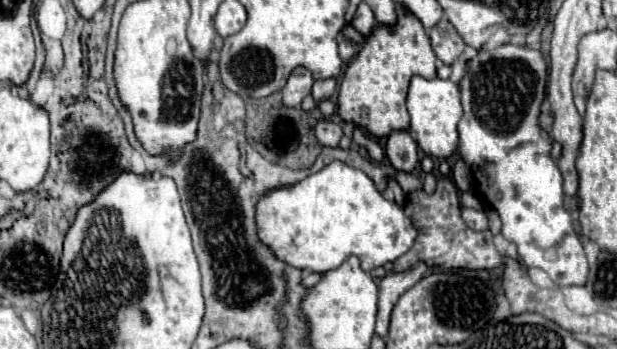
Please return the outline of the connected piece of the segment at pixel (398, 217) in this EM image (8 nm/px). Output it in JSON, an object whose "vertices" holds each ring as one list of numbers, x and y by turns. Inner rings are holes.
{"vertices":[[341,161,329,163,321,171,305,177,303,181,297,181,295,185,265,191,265,195,255,205,255,221,259,241,269,247,277,259,293,265,295,269,309,269,315,273,327,273,339,267,349,255,359,257,361,269,371,271,385,265,387,261,399,259,411,249,417,237,417,229,403,213,403,209,393,201,385,199,363,171,349,167]]}

